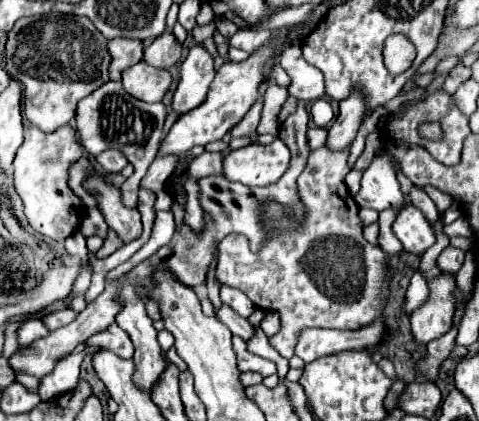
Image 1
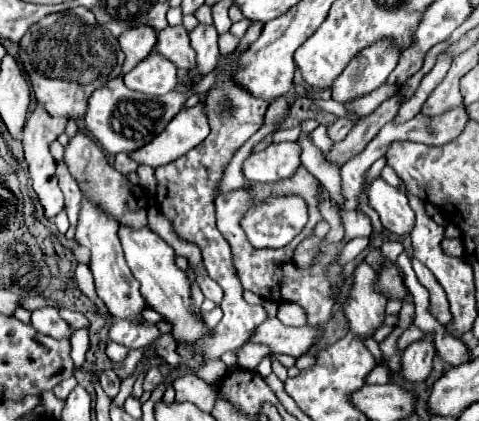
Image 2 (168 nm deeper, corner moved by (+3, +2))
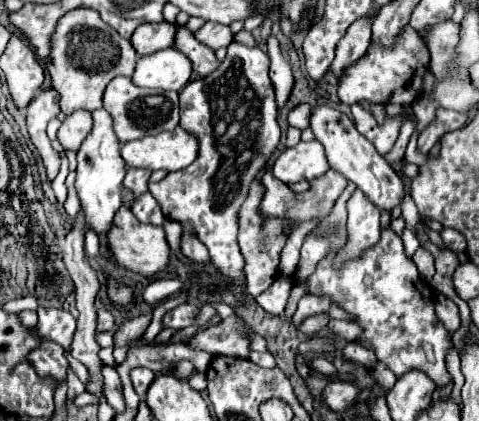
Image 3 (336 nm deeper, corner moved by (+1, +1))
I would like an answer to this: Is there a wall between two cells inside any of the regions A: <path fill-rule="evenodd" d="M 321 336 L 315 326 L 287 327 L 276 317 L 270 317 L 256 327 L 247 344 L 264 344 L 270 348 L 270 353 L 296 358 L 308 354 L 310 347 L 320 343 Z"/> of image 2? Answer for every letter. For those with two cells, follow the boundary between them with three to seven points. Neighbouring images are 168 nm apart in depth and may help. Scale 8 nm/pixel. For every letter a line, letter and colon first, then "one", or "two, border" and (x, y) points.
A: one

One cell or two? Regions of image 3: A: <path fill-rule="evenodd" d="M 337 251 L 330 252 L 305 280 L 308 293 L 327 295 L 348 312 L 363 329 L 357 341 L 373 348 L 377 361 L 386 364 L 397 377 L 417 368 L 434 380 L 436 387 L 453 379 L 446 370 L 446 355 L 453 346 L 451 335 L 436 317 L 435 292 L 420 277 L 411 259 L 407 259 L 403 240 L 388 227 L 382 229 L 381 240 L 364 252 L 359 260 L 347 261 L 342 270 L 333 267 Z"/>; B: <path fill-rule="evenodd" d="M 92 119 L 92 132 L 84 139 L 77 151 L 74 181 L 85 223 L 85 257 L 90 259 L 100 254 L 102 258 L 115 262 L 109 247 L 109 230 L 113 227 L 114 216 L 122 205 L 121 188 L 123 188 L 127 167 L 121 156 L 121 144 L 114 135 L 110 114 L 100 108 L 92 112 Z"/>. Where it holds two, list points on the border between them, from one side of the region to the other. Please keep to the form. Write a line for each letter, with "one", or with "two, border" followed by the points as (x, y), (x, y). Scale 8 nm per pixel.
A: one
B: two, border (85, 229), (92, 230), (98, 238), (99, 253)

